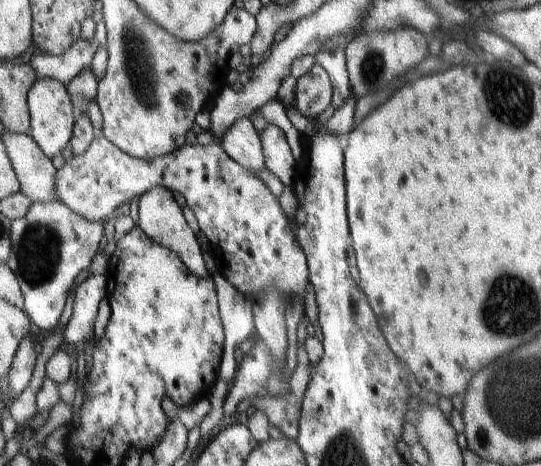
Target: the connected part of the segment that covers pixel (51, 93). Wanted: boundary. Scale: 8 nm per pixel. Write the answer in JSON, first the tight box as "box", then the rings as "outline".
{"box":[27,79,77,158],"outline":[[[38,79],[27,93],[27,103],[30,113],[30,136],[47,157],[52,158],[63,153],[63,149],[71,141],[72,129],[77,118],[75,105],[71,102],[65,85],[55,79]]]}

